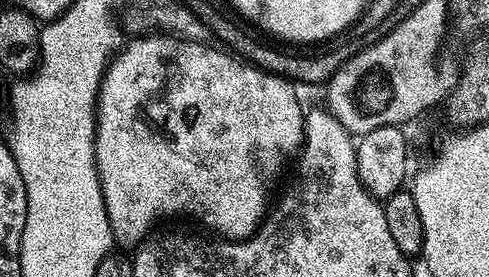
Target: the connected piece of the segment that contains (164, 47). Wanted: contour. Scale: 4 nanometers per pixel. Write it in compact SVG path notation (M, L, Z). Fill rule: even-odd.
M140 34L132 39L136 40L130 41L125 48L123 45L105 68L104 76L100 79L100 92L96 95L94 113L96 117L96 169L102 186L102 198L106 202L106 214L110 222L113 241L121 249L135 249L149 235L147 232L159 220L164 220L167 216L193 216L194 219L201 220L212 231L209 233L217 237L233 242L247 240L264 223L270 211L268 195L271 194L276 179L283 174L288 159L292 155L293 159L301 151L304 142L306 108L305 105L300 105L300 100L296 97L295 90L297 89L293 81L285 80L283 76L263 72L262 69L256 68L219 47L211 48L208 42L181 40L179 36L163 34Z

